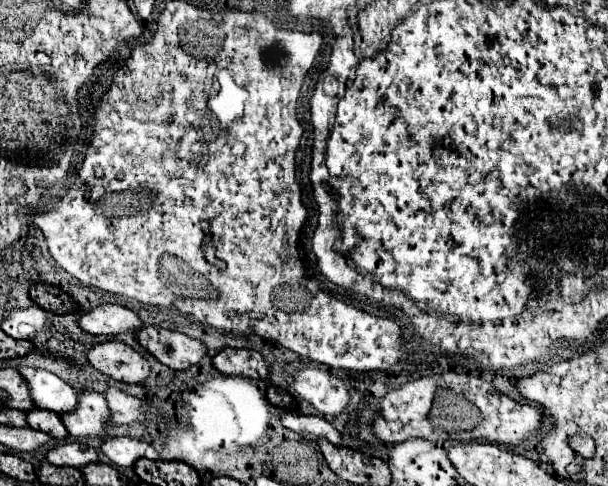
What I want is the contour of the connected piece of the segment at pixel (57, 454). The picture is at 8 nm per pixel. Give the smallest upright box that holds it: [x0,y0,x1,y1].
[46,442,98,468]

